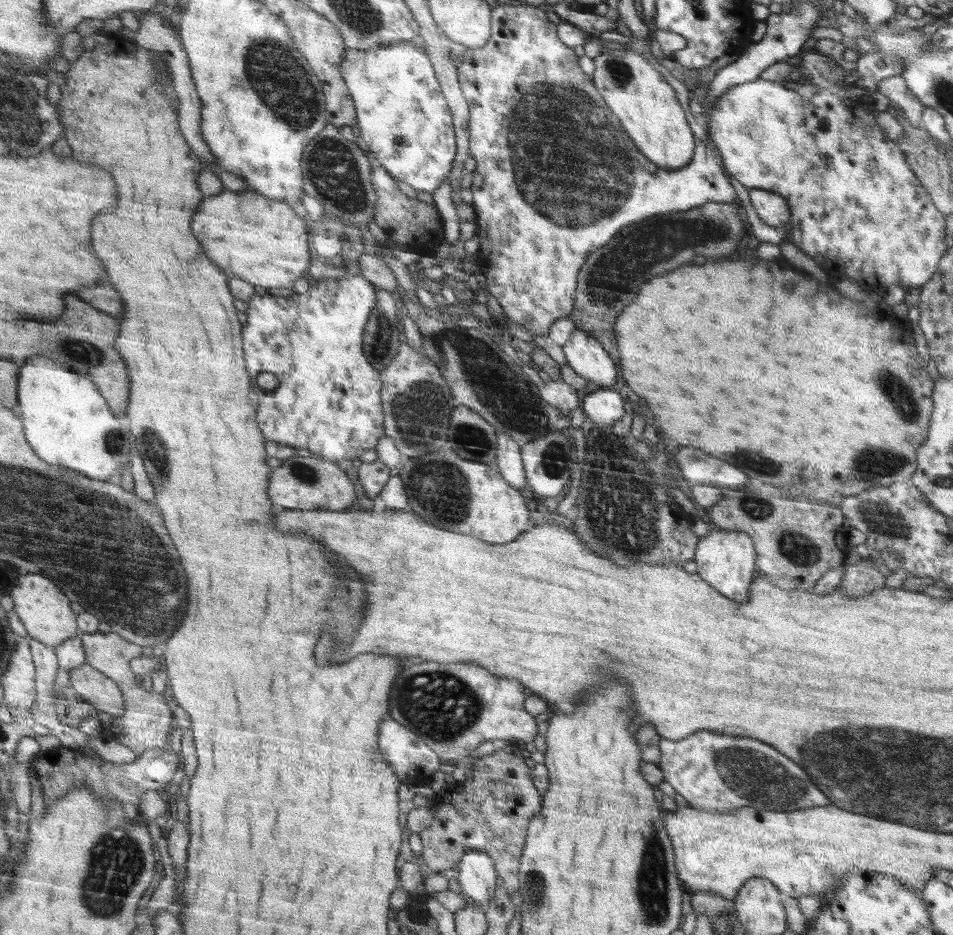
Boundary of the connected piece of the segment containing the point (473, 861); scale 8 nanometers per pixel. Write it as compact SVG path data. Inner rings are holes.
M471 851L456 866L458 884L464 894L484 906L492 900L498 886L498 873L494 861L484 851Z

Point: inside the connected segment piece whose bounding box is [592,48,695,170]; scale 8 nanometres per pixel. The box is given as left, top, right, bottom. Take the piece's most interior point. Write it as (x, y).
(642, 100)

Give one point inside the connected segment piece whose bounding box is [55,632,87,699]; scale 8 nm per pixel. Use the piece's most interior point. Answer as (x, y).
(72, 653)

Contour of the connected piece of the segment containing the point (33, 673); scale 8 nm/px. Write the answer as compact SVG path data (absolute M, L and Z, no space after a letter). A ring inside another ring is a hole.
M31 638L18 644L16 662L12 662L4 674L5 704L17 718L30 719L31 711L38 700L38 674Z

